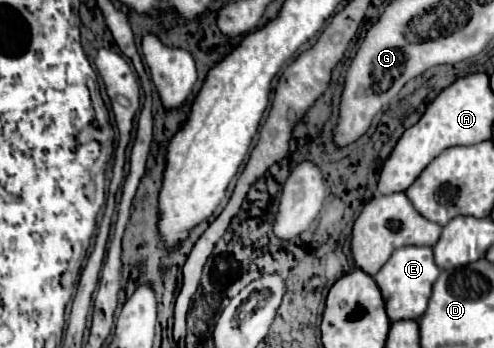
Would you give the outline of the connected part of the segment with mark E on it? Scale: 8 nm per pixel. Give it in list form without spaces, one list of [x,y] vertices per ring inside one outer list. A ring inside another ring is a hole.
[[[400,247],[394,251],[394,255],[386,261],[386,265],[374,275],[374,281],[378,283],[384,301],[386,301],[386,311],[390,321],[400,321],[400,319],[414,319],[418,321],[426,307],[428,299],[432,295],[432,285],[438,279],[440,269],[434,263],[432,247]]]

